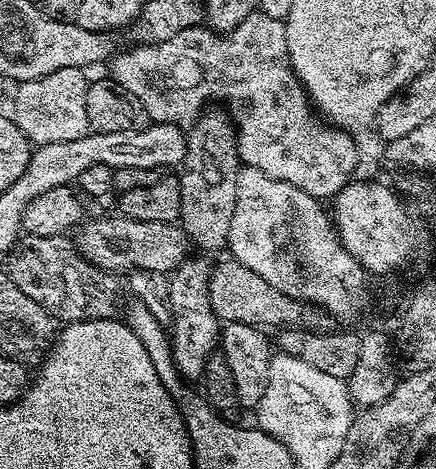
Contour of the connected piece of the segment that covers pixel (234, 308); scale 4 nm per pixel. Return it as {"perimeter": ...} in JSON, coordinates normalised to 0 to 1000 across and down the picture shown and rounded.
{"perimeter":[[[516,548],[507,563],[491,567],[479,580],[479,631],[484,659],[509,691],[555,689],[578,697],[651,701],[658,697],[704,697],[711,706],[752,699],[757,674],[743,663],[681,638],[658,633],[617,608],[594,582],[576,582],[576,574],[557,567],[546,552]]]}

